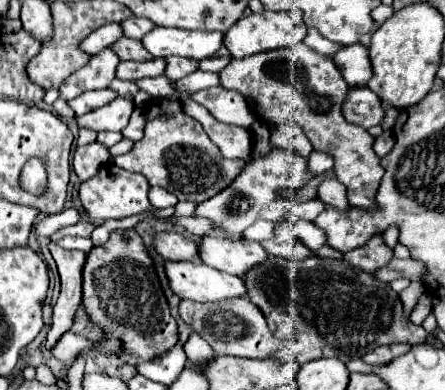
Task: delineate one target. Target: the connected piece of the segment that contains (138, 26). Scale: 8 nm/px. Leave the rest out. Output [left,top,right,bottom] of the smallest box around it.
[123,17,155,39]

